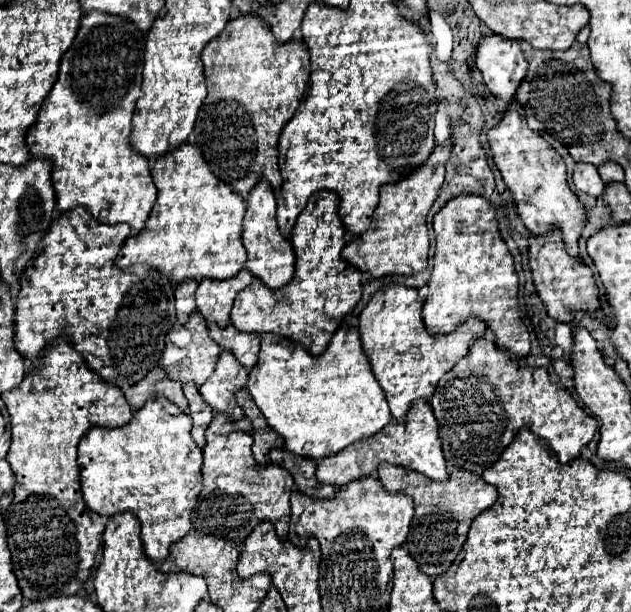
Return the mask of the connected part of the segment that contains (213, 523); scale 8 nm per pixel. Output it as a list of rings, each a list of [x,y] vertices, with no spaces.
[[[217,415],[207,427],[207,445],[203,447],[203,489],[191,513],[193,529],[233,541],[237,547],[261,523],[289,523],[289,499],[293,493],[293,477],[283,467],[261,467],[251,455],[251,423],[241,419],[233,423],[225,415]]]

